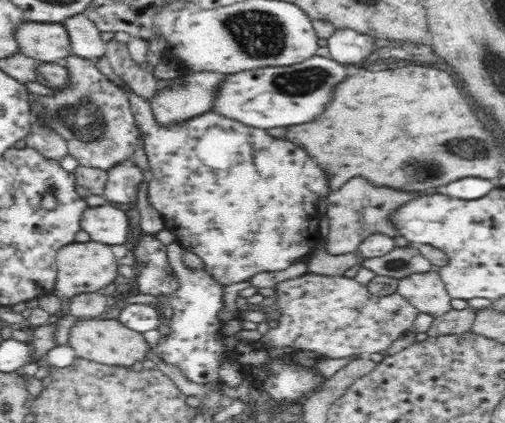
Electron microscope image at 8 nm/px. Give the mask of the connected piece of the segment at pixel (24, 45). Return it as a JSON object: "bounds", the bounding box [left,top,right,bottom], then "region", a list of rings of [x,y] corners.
{"bounds":[17,22,72,64],"region":[[[27,22],[17,30],[22,53],[40,64],[62,64],[72,55],[69,30],[64,23]]]}

